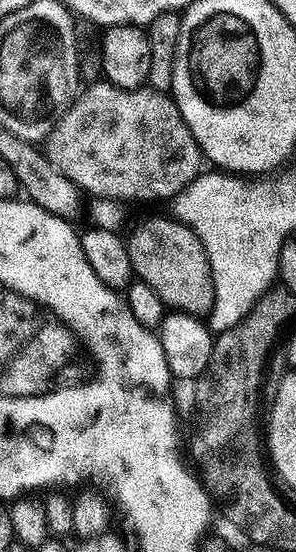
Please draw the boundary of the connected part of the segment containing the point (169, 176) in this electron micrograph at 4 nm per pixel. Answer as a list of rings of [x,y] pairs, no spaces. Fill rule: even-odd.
[[[107,81],[99,82],[90,84],[88,88],[85,86],[73,98],[66,113],[48,134],[48,160],[63,173],[72,186],[81,192],[89,191],[89,196],[98,199],[175,199],[176,194],[190,185],[190,181],[200,176],[206,163],[176,100],[171,94],[156,91],[147,85],[122,89]]]

